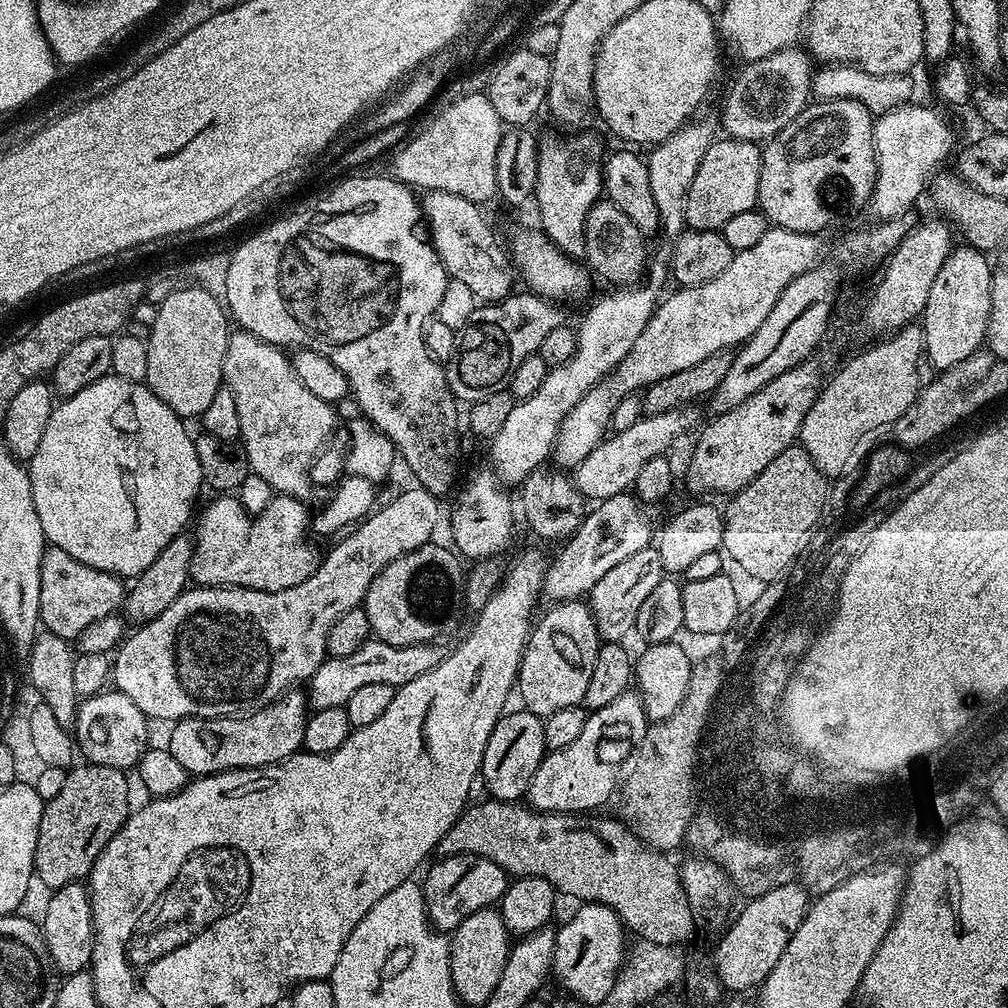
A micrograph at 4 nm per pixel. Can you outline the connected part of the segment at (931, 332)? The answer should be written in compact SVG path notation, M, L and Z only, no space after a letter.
M971 246L953 247L952 253L942 262L942 270L934 278L934 286L930 286L930 298L924 307L922 327L924 330L924 351L926 360L943 370L970 358L970 354L981 351L988 335L988 319L992 309L992 274L993 265L988 265L989 257Z

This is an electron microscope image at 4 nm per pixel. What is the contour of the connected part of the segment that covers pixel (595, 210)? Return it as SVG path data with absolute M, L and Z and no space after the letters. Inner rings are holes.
M599 200L590 210L586 220L586 242L584 260L596 275L612 283L615 287L631 287L638 284L646 274L650 258L648 244L638 226L609 200Z

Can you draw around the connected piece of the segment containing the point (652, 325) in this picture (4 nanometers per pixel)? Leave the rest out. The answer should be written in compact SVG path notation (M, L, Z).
M769 226L756 246L733 255L730 266L726 266L718 278L710 278L710 282L689 288L677 287L677 292L669 296L667 293L657 303L646 330L638 334L638 342L634 342L630 354L626 354L614 371L596 383L580 399L578 406L566 414L553 448L555 465L572 470L584 461L586 455L600 445L609 431L615 407L627 396L647 389L648 385L662 378L670 378L670 374L678 374L678 370L698 366L698 362L710 358L710 354L727 352L746 343L754 330L766 322L766 314L774 310L774 302L778 302L782 290L786 290L794 278L821 263L824 244L820 239L811 232Z

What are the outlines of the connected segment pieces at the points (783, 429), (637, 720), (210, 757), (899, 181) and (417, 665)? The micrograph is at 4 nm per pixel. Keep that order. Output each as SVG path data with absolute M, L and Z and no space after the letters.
M815 359L803 360L798 366L778 374L774 382L762 386L758 394L750 394L746 402L713 415L712 421L699 429L696 449L692 452L692 461L688 464L688 488L692 492L728 492L742 491L782 450L793 447L800 435L800 427L806 418L810 406L818 398L820 389L826 383L826 376L820 373Z
M632 690L622 693L608 706L589 711L582 734L578 734L570 746L553 748L545 755L528 787L527 803L537 812L588 814L603 809L600 807L615 792L617 795L622 769L629 763L649 727L644 704Z
M289 690L274 703L267 704L266 707L250 712L246 716L219 716L213 720L187 716L185 720L175 721L171 725L172 733L168 736L166 747L193 777L211 776L213 772L228 772L231 768L265 768L267 764L278 764L281 760L286 760L301 751L309 715L310 708L306 703L305 693L300 693L300 690Z
M909 102L898 105L886 113L875 117L872 125L872 145L876 151L876 185L872 191L870 209L876 218L891 218L907 213L907 208L919 198L925 195L934 173L941 167L944 159L951 157L954 152L952 148L952 128L932 108L924 104Z
M370 638L354 654L346 654L346 658L328 656L318 666L318 670L307 681L307 699L313 709L342 708L350 702L350 697L361 686L370 686L374 682L386 682L397 689L401 684L418 678L418 674L426 674L426 670L434 670L438 662L444 659L445 649L436 648L435 643L415 644L414 646L390 646L381 640Z

